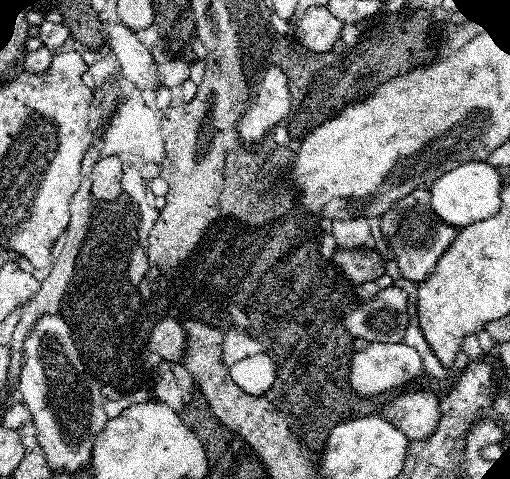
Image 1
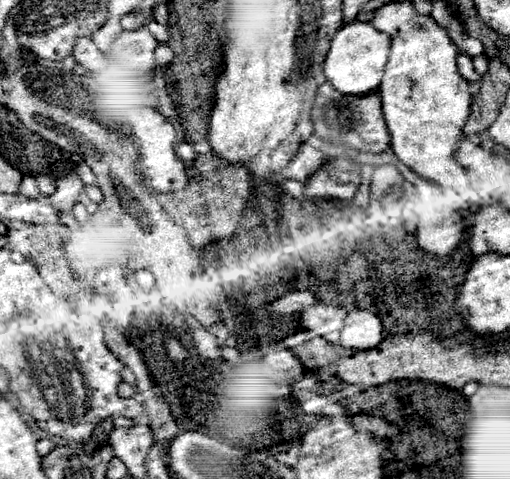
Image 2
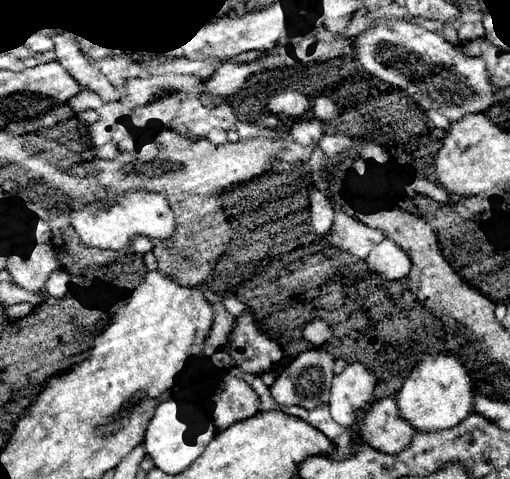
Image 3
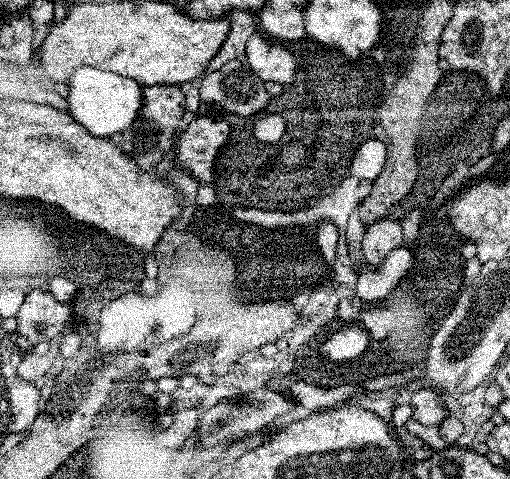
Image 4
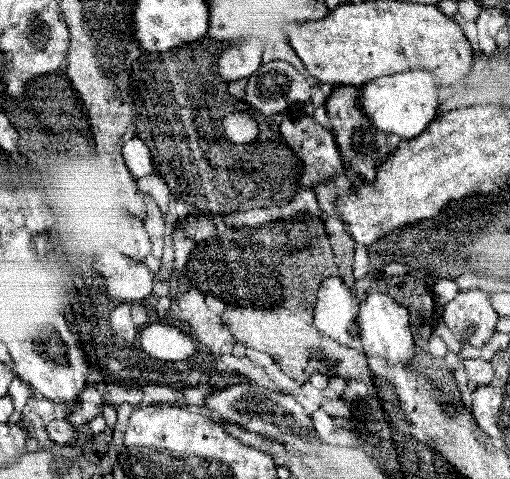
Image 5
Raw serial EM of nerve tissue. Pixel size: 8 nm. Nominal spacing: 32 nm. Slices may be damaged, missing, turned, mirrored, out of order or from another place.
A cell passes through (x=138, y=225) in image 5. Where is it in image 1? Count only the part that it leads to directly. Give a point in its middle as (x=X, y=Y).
(x=166, y=339)

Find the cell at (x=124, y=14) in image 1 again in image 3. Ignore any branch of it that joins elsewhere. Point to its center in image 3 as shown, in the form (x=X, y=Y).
(x=49, y=78)

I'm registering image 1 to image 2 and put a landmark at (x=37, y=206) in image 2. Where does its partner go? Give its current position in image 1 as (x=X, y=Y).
(x=139, y=60)

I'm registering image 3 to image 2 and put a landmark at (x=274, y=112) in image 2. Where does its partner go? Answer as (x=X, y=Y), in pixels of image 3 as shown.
(x=168, y=339)

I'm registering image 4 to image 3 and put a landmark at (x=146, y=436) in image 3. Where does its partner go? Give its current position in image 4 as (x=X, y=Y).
(x=70, y=112)

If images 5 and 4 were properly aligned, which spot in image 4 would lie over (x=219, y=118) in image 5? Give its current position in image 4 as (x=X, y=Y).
(x=290, y=118)

